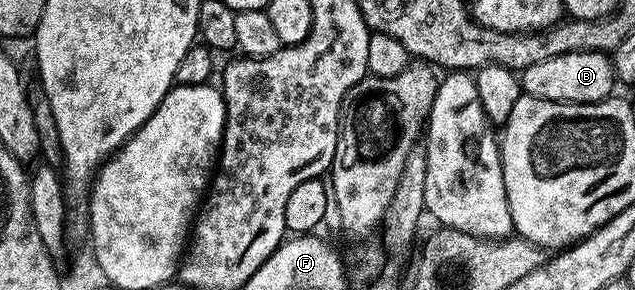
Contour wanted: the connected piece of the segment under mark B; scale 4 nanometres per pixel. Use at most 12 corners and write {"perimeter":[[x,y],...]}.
{"perimeter":[[601,50],[549,56],[521,72],[523,94],[601,102],[617,86]]}

